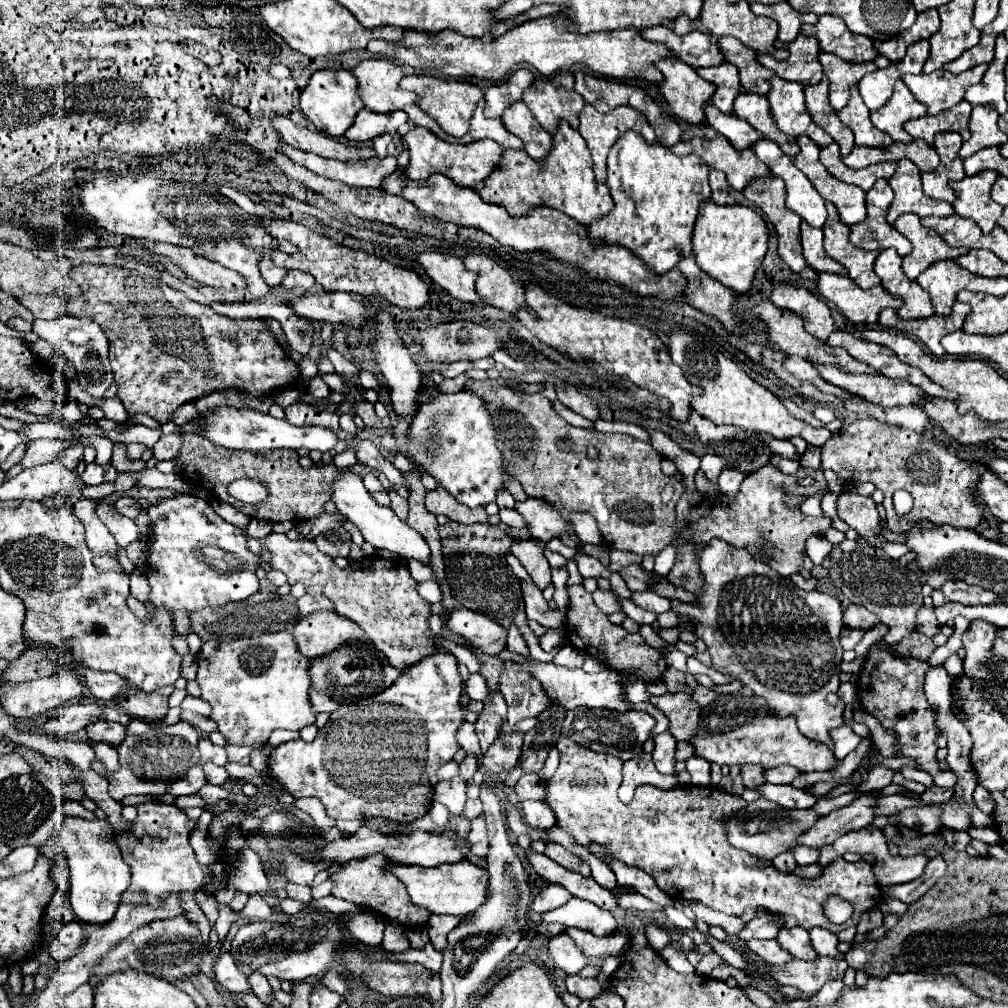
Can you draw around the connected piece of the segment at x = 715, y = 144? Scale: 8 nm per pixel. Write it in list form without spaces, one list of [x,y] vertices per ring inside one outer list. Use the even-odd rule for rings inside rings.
[[[719,136],[717,140],[705,140],[705,138],[693,138],[687,142],[677,142],[671,148],[675,154],[685,156],[685,154],[697,154],[701,156],[713,170],[721,170],[727,174],[727,182],[737,190],[745,190],[745,186],[753,178],[765,178],[771,176],[769,168],[753,156],[753,150],[741,150],[737,152],[725,136]]]

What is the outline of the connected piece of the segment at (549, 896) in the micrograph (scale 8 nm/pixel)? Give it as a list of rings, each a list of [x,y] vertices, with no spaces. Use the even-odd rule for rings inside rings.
[[[547,884],[541,888],[541,892],[535,896],[533,900],[533,910],[543,914],[549,912],[553,908],[563,906],[569,900],[569,892],[565,892],[565,888],[561,888],[561,884]]]

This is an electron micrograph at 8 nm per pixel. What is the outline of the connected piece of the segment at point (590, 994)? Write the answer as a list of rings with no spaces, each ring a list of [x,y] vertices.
[[[567,976],[565,986],[571,994],[579,996],[581,1000],[593,1000],[603,994],[603,986],[597,978],[579,978],[579,976]]]

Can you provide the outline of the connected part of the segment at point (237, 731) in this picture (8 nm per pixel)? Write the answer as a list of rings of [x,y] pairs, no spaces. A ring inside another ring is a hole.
[[[289,632],[277,634],[261,634],[249,638],[227,638],[227,640],[209,640],[203,642],[197,654],[197,684],[201,688],[201,698],[211,706],[211,720],[217,724],[219,732],[227,738],[229,744],[235,746],[265,746],[269,734],[277,728],[285,730],[301,730],[315,722],[315,714],[309,704],[309,676],[307,666],[309,660],[295,648]]]

